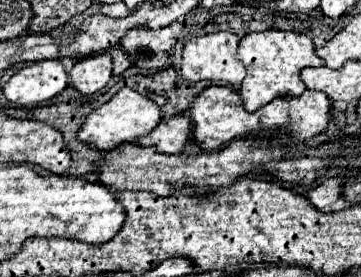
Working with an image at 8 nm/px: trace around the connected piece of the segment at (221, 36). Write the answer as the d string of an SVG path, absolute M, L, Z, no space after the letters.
M212 32L198 36L194 40L188 40L182 48L182 74L188 82L208 80L212 84L240 84L244 80L244 66L240 60L236 60L240 38L234 32Z

